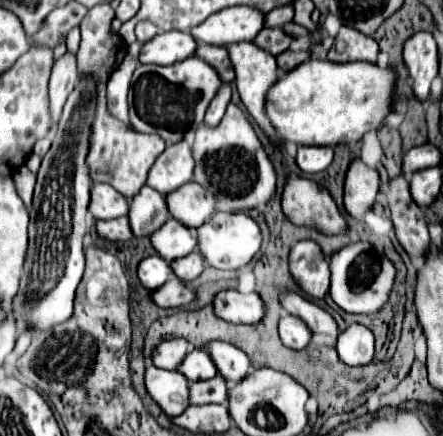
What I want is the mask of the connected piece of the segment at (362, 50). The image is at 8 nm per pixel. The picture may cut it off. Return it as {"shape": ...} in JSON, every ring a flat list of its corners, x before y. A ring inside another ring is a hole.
{"shape":[[340,27,334,45,328,51,328,59,336,63,346,63,346,61,376,63,376,55,378,55,378,43,368,35,354,31,352,27]]}

